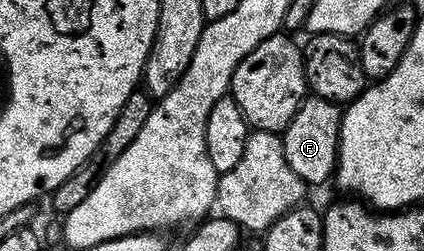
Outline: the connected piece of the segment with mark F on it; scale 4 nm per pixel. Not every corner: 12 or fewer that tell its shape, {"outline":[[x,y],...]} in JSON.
{"outline":[[306,97],[280,135],[310,187],[334,177],[342,107]]}

